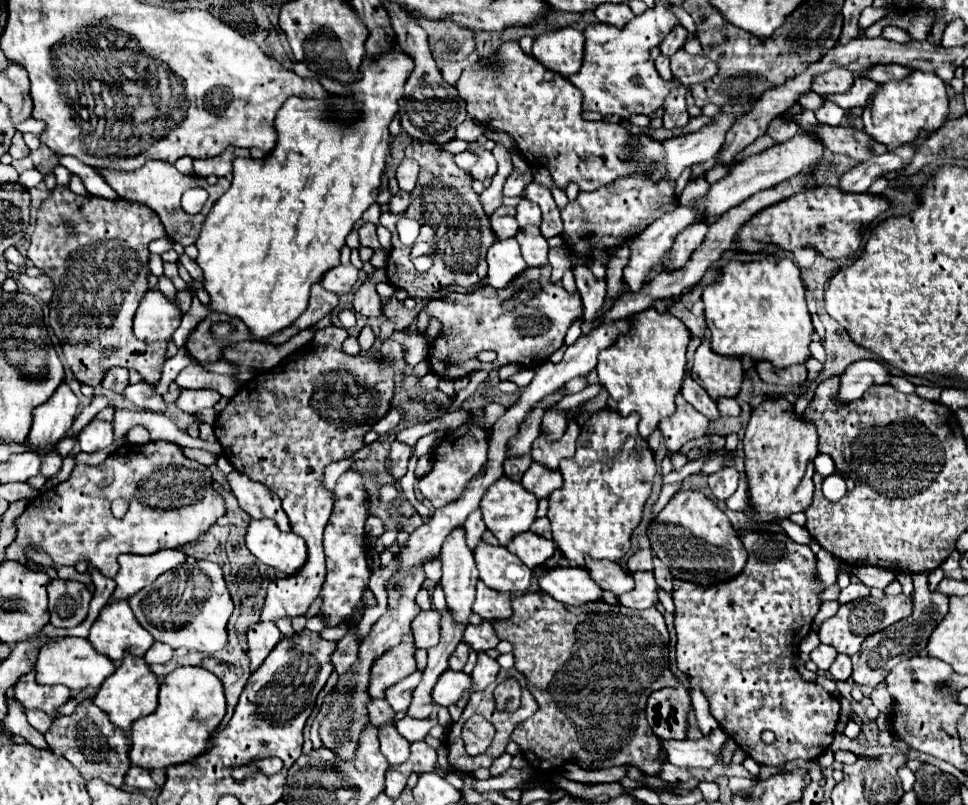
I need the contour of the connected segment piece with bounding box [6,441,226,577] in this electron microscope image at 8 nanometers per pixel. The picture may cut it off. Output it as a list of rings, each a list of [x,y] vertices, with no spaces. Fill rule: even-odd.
[[[168,441],[132,445],[126,443],[102,465],[76,465],[70,479],[60,485],[42,491],[34,501],[28,503],[26,511],[18,517],[16,541],[6,549],[6,559],[24,559],[24,547],[38,545],[54,559],[58,565],[74,567],[78,561],[86,561],[98,573],[106,577],[116,577],[118,573],[118,555],[150,555],[160,549],[178,549],[190,541],[196,541],[204,531],[208,531],[218,517],[226,513],[222,495],[212,489],[210,469],[198,461],[192,461],[184,455],[182,447]],[[118,497],[130,499],[130,509],[124,519],[116,519],[110,511],[110,503]]]

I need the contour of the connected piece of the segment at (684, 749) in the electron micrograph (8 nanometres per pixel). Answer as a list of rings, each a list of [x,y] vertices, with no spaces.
[[[718,727],[708,737],[702,737],[698,741],[662,741],[662,747],[668,751],[670,763],[676,767],[704,767],[710,769],[714,763],[718,763],[720,745],[726,741],[725,731]]]

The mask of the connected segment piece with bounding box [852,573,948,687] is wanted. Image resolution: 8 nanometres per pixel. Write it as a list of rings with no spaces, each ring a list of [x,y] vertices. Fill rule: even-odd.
[[[912,575],[914,577],[914,595],[918,595],[918,607],[914,609],[914,613],[910,617],[906,617],[904,621],[898,621],[896,625],[890,625],[888,629],[874,633],[872,637],[868,637],[868,641],[862,643],[860,653],[856,653],[852,657],[852,681],[858,685],[868,685],[868,687],[876,687],[884,681],[884,677],[890,673],[892,665],[896,665],[898,661],[904,661],[908,657],[916,657],[922,655],[926,651],[926,643],[928,637],[934,629],[934,619],[942,621],[946,611],[948,611],[948,595],[944,593],[932,593],[928,591],[928,583],[926,583],[926,575]]]

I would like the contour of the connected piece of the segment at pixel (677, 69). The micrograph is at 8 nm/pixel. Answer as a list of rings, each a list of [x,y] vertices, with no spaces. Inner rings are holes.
[[[680,49],[676,55],[670,57],[670,69],[674,79],[678,79],[684,85],[704,83],[718,73],[718,67],[714,61],[710,61],[708,57],[690,55],[684,49]]]

